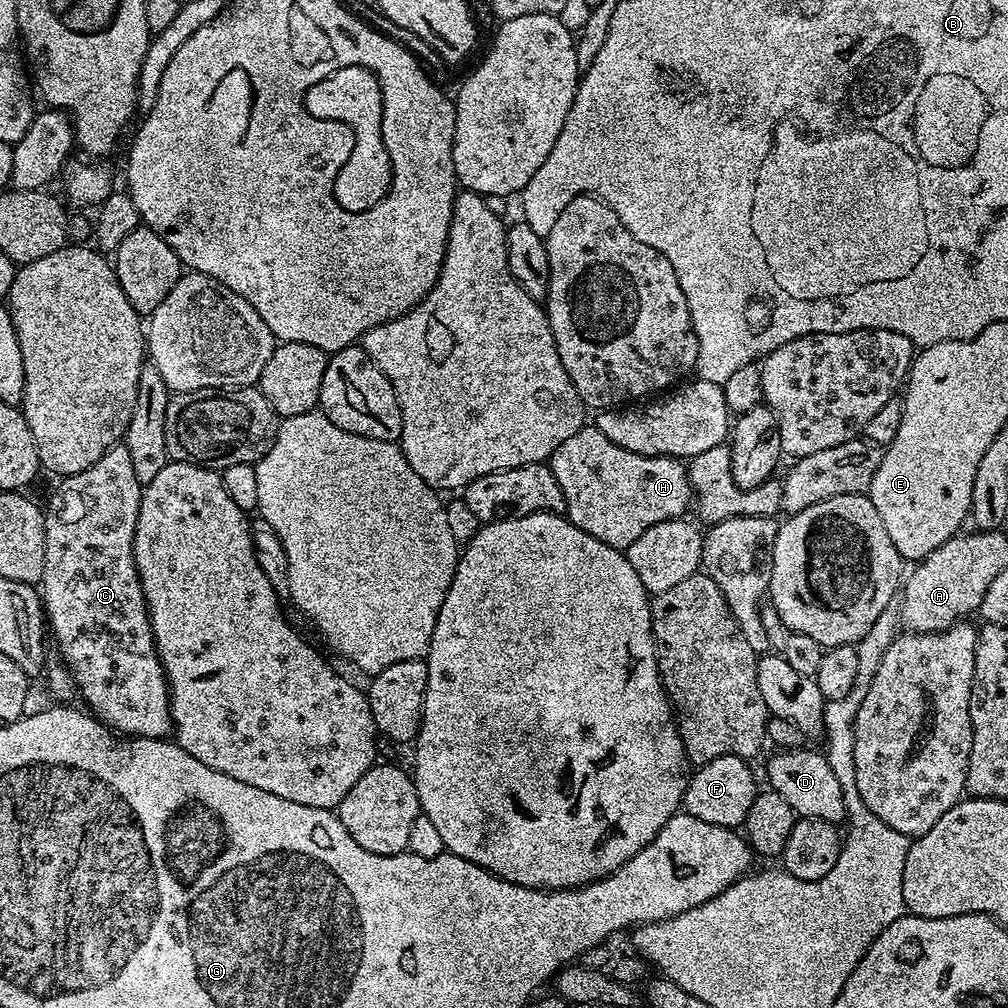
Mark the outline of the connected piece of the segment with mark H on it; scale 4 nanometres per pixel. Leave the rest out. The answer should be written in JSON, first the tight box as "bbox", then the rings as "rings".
{"bbox":[550,426,693,550],"rings":[[[594,426],[582,427],[578,430],[578,434],[574,434],[571,438],[566,438],[566,442],[562,442],[562,446],[558,446],[558,450],[554,450],[554,454],[550,458],[550,467],[554,478],[558,478],[558,486],[562,486],[562,494],[566,502],[567,520],[574,526],[578,526],[578,530],[586,530],[586,534],[598,538],[598,542],[606,542],[606,546],[610,546],[611,548],[626,550],[632,542],[635,542],[642,536],[644,531],[654,526],[655,523],[683,517],[685,515],[684,511],[686,511],[687,508],[689,511],[690,505],[693,503],[692,487],[688,481],[688,469],[677,457],[634,454],[630,450],[626,450],[622,446],[610,442],[610,438],[606,438],[606,434],[602,434],[602,430],[598,430]]]}

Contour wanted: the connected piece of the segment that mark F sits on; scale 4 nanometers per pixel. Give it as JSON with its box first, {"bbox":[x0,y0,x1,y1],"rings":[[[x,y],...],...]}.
{"bbox":[683,756,758,829],"rings":[[[723,756],[699,765],[689,775],[684,791],[683,811],[694,818],[702,818],[702,822],[710,822],[710,826],[739,829],[746,814],[750,814],[750,806],[754,806],[754,798],[758,795],[756,776],[748,767],[749,761],[741,756]]]}

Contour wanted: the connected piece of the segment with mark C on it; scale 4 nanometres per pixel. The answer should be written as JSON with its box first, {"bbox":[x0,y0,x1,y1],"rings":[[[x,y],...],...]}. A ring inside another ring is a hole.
{"bbox":[39,443,173,740],"rings":[[[125,443],[115,444],[94,466],[82,470],[73,476],[65,476],[60,484],[52,492],[48,504],[44,508],[44,525],[46,526],[46,558],[42,566],[42,578],[39,587],[42,589],[42,603],[46,613],[46,624],[50,629],[50,636],[56,639],[60,647],[59,659],[72,675],[72,683],[78,696],[81,696],[88,705],[87,711],[95,716],[101,724],[107,724],[109,728],[128,738],[143,738],[145,740],[163,740],[173,731],[172,726],[172,698],[168,690],[168,675],[164,672],[164,663],[160,661],[160,655],[156,652],[156,643],[152,633],[152,623],[148,617],[148,603],[142,590],[140,575],[136,569],[136,555],[134,554],[134,534],[138,522],[138,510],[140,509],[140,484],[130,462],[130,450]]]}

